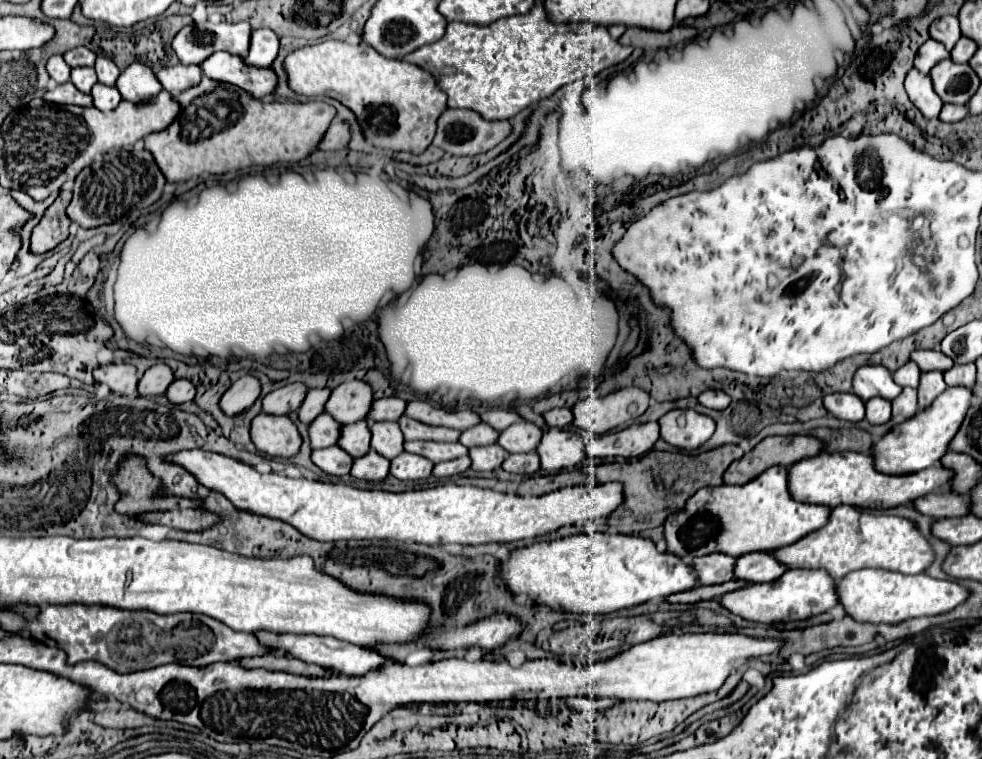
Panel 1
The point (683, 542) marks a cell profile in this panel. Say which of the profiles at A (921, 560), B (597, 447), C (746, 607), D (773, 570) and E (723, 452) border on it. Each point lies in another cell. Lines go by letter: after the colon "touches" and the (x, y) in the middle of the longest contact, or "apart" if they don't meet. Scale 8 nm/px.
A: touches (805, 535)
B: apart
C: apart
D: touches (753, 551)
E: touches (687, 500)

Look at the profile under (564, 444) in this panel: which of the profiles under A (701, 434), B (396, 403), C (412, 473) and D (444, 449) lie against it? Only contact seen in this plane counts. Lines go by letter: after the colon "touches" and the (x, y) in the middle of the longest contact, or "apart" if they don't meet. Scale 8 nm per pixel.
A: apart
B: apart
C: apart
D: apart

